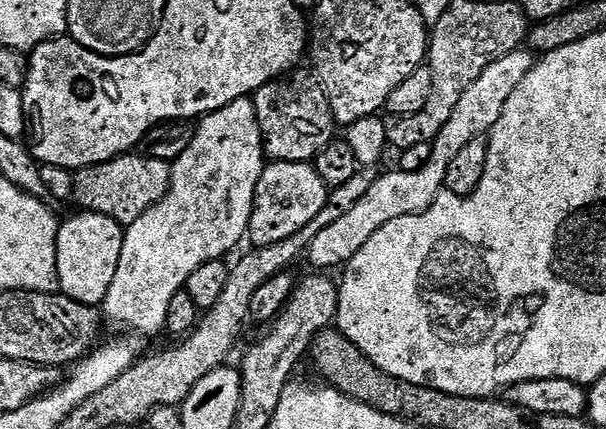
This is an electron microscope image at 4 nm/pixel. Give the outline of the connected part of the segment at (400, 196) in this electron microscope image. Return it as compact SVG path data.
M526 49L514 51L493 61L493 65L489 65L485 73L481 73L481 77L477 77L477 81L473 81L473 85L469 85L465 93L461 93L457 109L453 109L441 133L437 133L437 137L430 143L431 156L424 161L420 171L391 171L388 175L387 172L380 174L379 179L373 181L369 193L365 193L365 197L361 197L361 201L357 201L357 205L353 205L349 213L345 213L339 220L333 221L333 225L317 233L305 254L307 259L311 258L311 263L315 266L312 268L323 273L330 272L330 267L342 268L358 253L361 245L365 245L365 241L369 241L369 237L373 237L373 233L381 229L381 225L397 217L419 215L429 209L439 192L444 190L445 173L453 157L457 157L461 145L469 145L473 137L484 137L493 129L497 117L501 117L501 109L505 109L505 101L509 101L513 89L521 85L525 73L531 71L535 61L536 56Z

